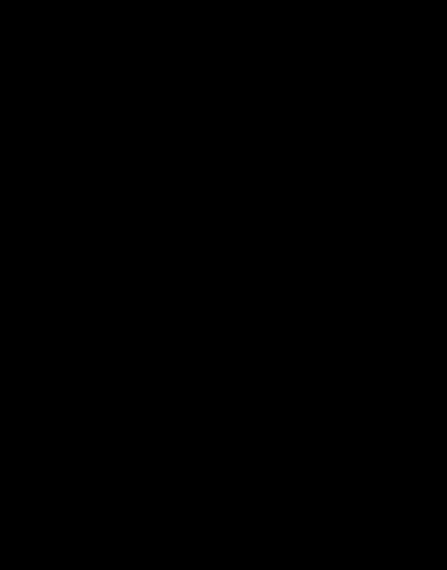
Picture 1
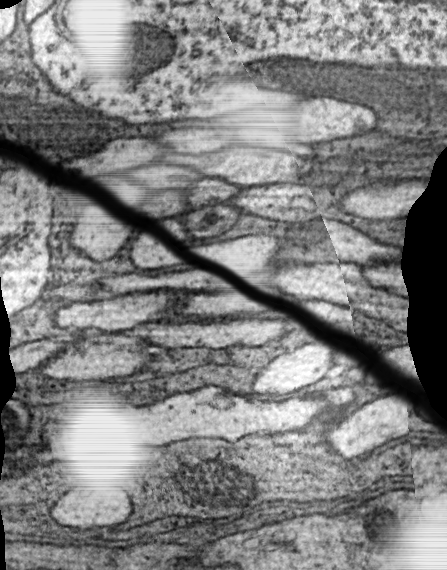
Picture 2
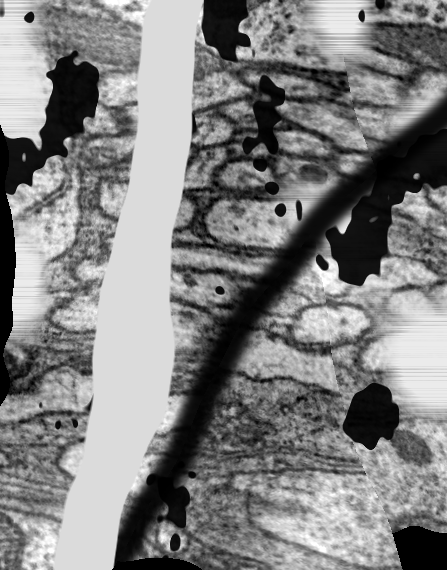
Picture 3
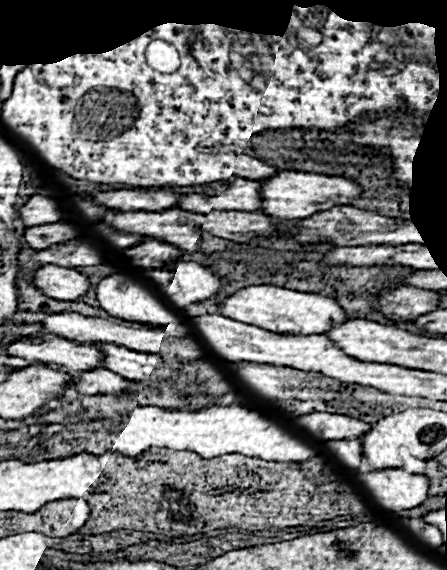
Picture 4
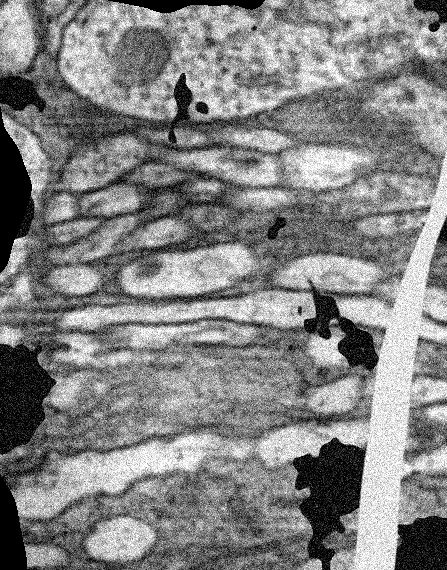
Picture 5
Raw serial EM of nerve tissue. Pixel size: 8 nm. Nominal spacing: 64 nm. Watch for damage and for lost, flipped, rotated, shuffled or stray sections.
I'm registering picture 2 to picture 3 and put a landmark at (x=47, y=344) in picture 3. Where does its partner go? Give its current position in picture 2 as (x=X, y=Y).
(x=33, y=398)

